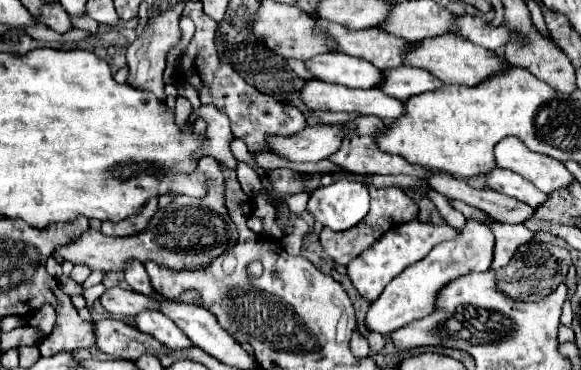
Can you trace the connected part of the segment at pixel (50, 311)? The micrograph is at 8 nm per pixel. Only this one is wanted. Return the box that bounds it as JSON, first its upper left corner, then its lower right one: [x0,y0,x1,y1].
[27,304,55,334]

